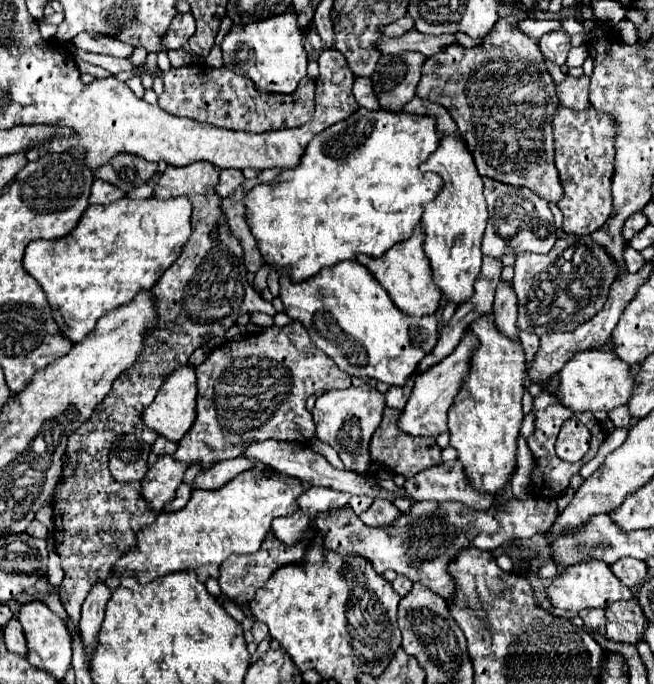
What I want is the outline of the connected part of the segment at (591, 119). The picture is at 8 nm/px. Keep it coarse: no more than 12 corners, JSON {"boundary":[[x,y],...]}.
{"boundary":[[559,107],[555,165],[563,229],[611,215],[615,127],[593,107]]}

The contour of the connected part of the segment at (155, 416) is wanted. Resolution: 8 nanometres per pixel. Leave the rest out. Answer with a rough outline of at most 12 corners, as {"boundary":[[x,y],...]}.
{"boundary":[[195,369],[165,379],[143,423],[179,441],[195,421]]}

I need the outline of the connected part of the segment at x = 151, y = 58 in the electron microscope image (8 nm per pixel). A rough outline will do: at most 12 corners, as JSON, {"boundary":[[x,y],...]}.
{"boundary":[[149,53],[139,74],[155,76],[157,73],[157,53]]}

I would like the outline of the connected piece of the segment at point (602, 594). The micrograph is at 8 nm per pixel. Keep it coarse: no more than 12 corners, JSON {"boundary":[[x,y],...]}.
{"boundary":[[597,559],[567,567],[549,587],[567,611],[605,609],[633,593]]}

